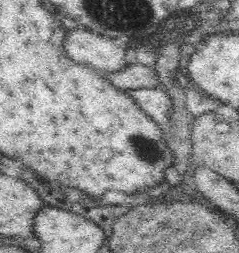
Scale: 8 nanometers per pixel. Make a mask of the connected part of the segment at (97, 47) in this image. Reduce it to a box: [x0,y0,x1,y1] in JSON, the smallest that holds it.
[63,29,128,77]

